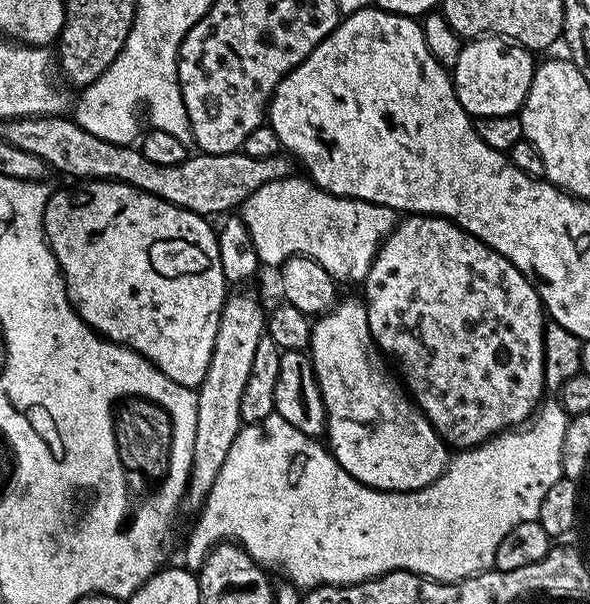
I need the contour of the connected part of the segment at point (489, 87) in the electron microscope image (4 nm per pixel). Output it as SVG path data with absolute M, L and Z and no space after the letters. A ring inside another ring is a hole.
M486 35L462 44L459 63L451 66L453 90L470 118L517 113L525 101L535 68L534 54L515 41Z

